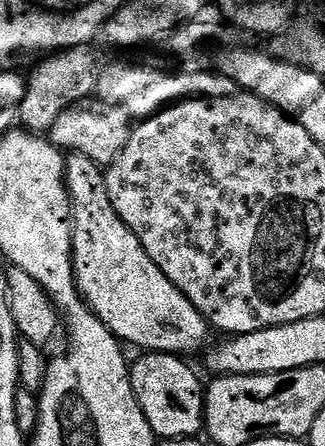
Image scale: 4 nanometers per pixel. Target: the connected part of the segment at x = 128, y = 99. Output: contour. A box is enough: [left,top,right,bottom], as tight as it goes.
[96,62,239,121]

